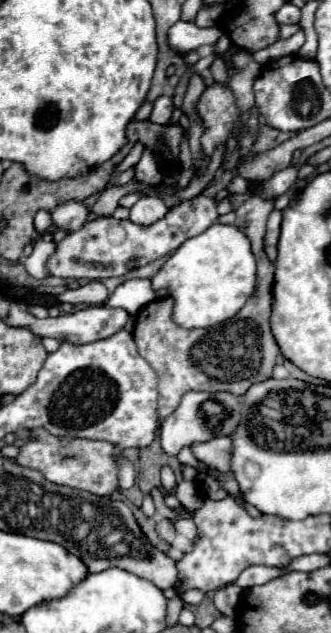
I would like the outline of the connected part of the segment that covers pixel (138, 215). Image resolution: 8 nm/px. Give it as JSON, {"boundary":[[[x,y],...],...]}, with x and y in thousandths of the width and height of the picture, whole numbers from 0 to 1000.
{"boundary":[[[426,310],[402,325],[396,325],[396,348],[414,354],[462,354],[480,344],[498,341],[505,322],[480,310]]]}

